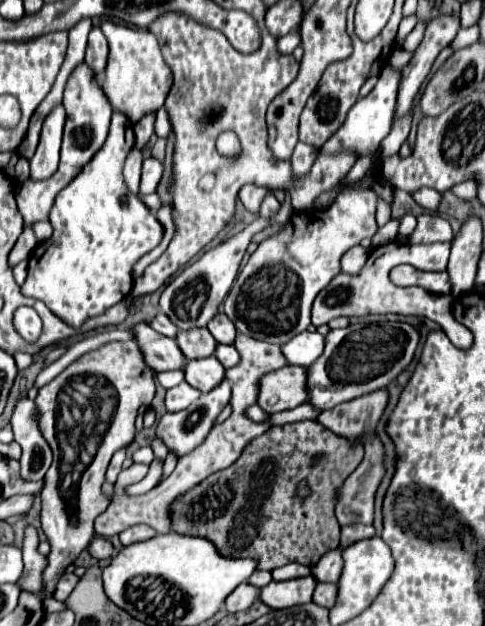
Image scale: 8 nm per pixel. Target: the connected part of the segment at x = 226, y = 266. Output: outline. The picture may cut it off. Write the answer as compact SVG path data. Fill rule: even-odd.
M286 191L285 201L281 204L278 213L271 218L259 217L250 223L240 234L234 234L220 242L218 246L206 250L198 260L194 260L190 266L186 266L178 276L174 276L162 296L160 296L160 310L178 326L178 330L190 330L198 326L206 326L214 314L218 312L220 302L226 298L226 294L232 288L234 278L238 276L238 268L242 262L242 256L246 252L246 246L250 244L250 236L262 231L274 224L286 223L292 214L290 194Z

